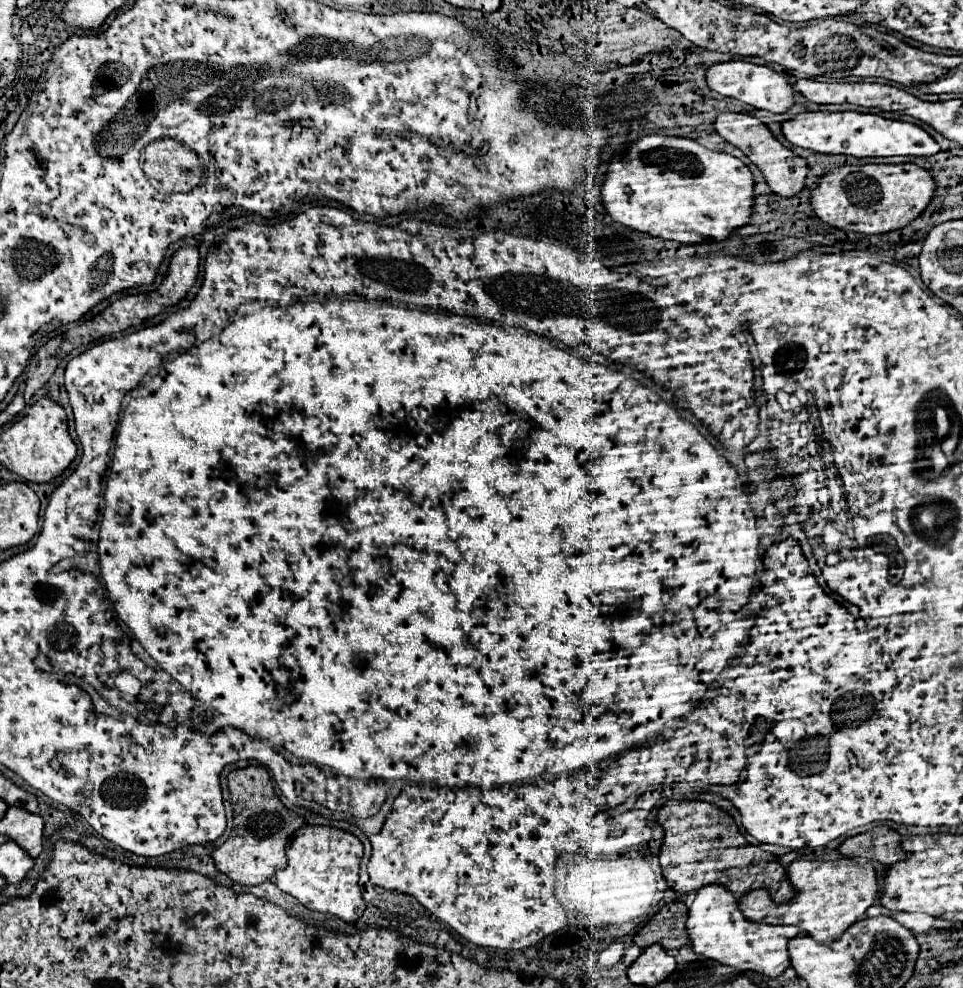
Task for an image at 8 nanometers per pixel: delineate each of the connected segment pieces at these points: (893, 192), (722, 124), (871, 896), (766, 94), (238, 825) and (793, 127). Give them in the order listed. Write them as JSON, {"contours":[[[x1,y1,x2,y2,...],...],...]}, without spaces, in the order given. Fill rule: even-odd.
{"contours":[[[913,163,897,165,843,165,821,175,811,189,811,207,815,215,841,231,887,233,911,223,931,201,935,191,929,171]],[[721,113,717,115,713,129,731,145,739,147,749,159,751,163,755,163,759,167,759,171,765,177,765,183,769,185,769,189,781,197,791,197,797,195,803,185,805,185,805,177,807,177,807,163,805,159,797,157,791,149,783,147,767,129,767,125,763,125,757,117,751,117,747,113]],[[793,861,787,869,797,895,787,903,775,903,769,889,755,889,739,899,739,907,749,921,771,925,799,925,815,941,837,939,849,925,865,917,865,911,879,895,879,881,873,865,843,865,839,861]],[[725,61,725,63,715,63,707,69,705,73,709,89,717,91,719,95,739,99,755,109,765,109,769,113,785,113,793,105,793,89,787,83,783,75,773,71,767,65,755,65,747,61]],[[251,765,245,769,231,771,227,775,227,785,231,791,231,805,235,811,233,829,229,839,213,851,213,861,217,869,225,873,231,881,245,887,253,887,271,879,277,871,287,867,285,847,291,841,293,833,305,821,279,801,265,767]],[[805,111,781,123,781,131,791,145,817,153,843,153,855,157,891,157,891,155,921,155,929,157,939,151,935,139,913,123,883,119,871,113,823,113]]]}

